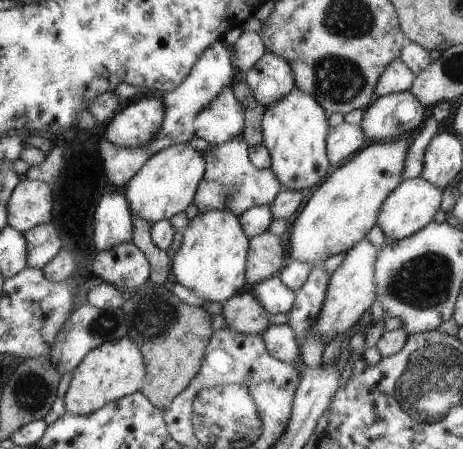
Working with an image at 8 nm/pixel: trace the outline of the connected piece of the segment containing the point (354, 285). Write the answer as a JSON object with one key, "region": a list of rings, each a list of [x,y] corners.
{"region":[[[362,239],[346,251],[341,265],[332,274],[322,310],[318,314],[316,324],[312,326],[312,330],[322,336],[324,344],[330,344],[334,338],[342,336],[358,322],[364,312],[369,311],[376,298],[376,284],[374,284],[376,258],[378,258],[378,248],[368,240]]]}

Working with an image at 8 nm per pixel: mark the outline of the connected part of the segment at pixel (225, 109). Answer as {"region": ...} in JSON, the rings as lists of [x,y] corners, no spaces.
{"region":[[[232,87],[222,90],[222,94],[218,94],[210,106],[206,106],[194,120],[193,136],[202,138],[210,144],[210,146],[218,146],[224,142],[228,142],[234,136],[240,136],[244,132],[244,107],[235,97]]]}

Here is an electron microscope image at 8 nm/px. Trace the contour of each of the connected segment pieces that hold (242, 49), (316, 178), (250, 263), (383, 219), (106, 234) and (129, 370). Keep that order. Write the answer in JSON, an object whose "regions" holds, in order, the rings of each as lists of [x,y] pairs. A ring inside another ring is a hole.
{"regions":[[[[244,31],[233,44],[233,54],[230,58],[235,70],[247,73],[261,56],[266,54],[266,47],[256,31]]],[[[296,86],[284,98],[265,108],[262,119],[263,145],[271,156],[270,168],[284,189],[310,189],[328,174],[331,162],[326,139],[332,128],[328,118],[326,110],[316,102],[316,98]]],[[[269,231],[250,239],[245,278],[248,287],[279,274],[287,263],[280,236]]],[[[415,177],[400,182],[400,186],[396,186],[396,190],[393,190],[392,194],[389,194],[382,202],[376,218],[376,226],[380,228],[382,237],[390,237],[398,241],[422,230],[428,222],[432,222],[434,215],[438,212],[442,194],[444,194],[442,188],[426,182],[424,178]]],[[[111,190],[98,201],[93,216],[92,242],[98,251],[132,242],[134,228],[131,210],[120,192]]],[[[126,335],[118,340],[106,341],[88,352],[84,360],[73,370],[64,398],[65,410],[76,415],[90,414],[107,402],[114,402],[140,391],[144,376],[146,376],[144,357],[140,348],[132,342],[132,338]]]]}

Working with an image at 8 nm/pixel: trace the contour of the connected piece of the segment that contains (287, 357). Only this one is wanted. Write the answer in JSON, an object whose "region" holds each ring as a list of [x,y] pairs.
{"region":[[[286,323],[282,325],[270,325],[261,337],[266,343],[268,354],[288,364],[300,364],[300,347],[296,340],[294,330]]]}

